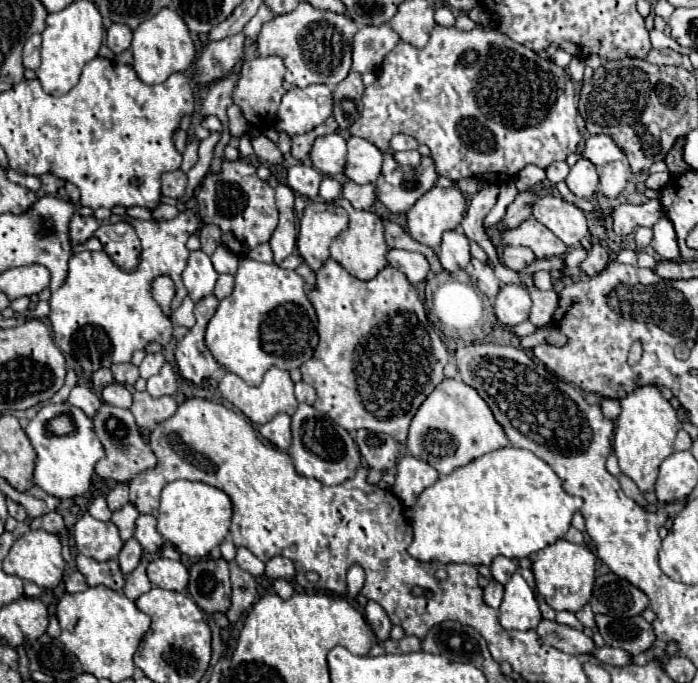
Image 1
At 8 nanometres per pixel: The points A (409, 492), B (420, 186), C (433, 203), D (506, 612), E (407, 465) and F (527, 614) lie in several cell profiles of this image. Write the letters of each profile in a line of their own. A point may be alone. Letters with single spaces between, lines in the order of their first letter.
A E
B
C
D F

